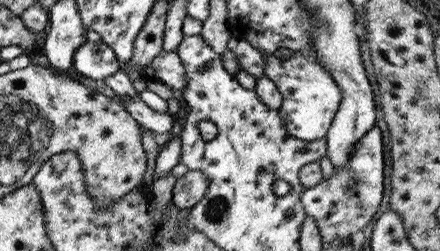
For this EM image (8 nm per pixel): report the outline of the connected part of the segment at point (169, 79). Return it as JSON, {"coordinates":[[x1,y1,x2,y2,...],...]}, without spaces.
{"coordinates":[[161,50,150,61,155,72,155,80,175,93,185,89,185,71,174,51]]}

